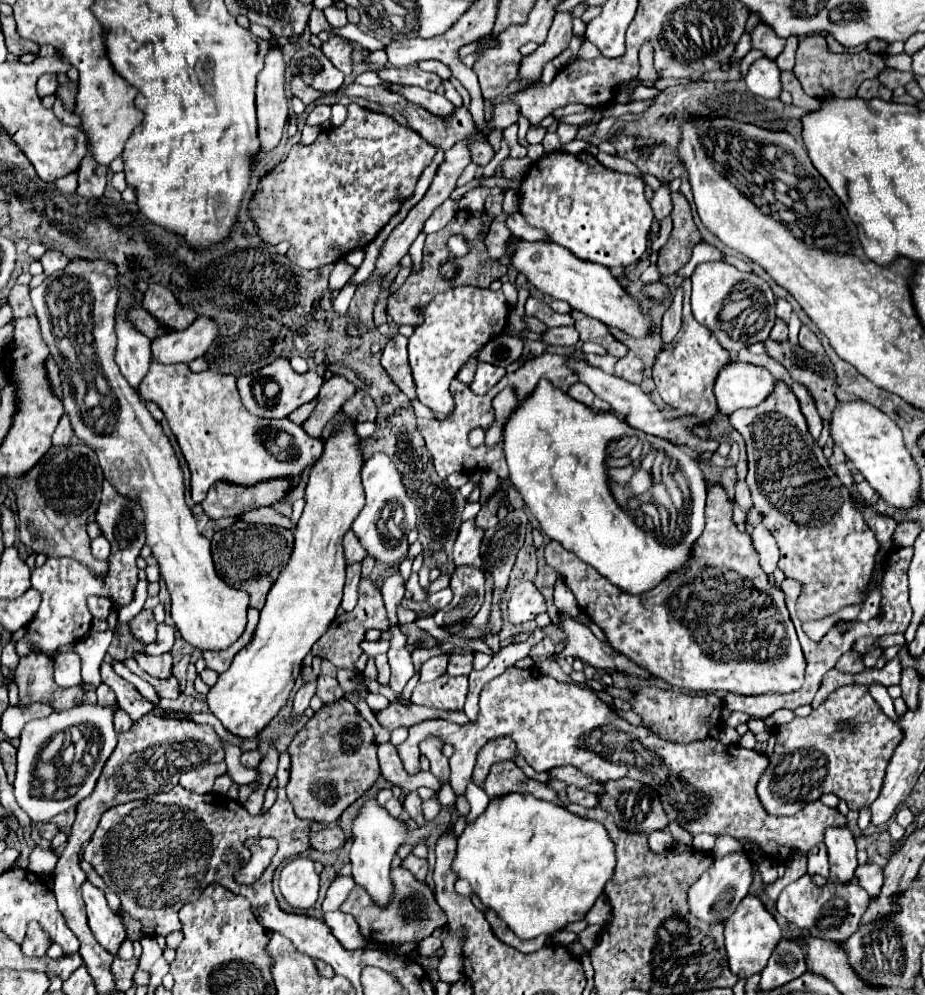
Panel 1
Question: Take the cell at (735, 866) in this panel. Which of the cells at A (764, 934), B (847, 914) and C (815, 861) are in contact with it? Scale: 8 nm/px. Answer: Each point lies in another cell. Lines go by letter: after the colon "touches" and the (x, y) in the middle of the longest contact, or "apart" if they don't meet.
A: touches (736, 908)
B: apart
C: apart

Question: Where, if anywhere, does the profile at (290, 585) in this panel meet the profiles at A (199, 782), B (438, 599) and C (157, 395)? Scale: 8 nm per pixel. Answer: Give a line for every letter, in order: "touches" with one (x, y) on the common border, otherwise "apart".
A: apart
B: apart
C: touches (320, 454)

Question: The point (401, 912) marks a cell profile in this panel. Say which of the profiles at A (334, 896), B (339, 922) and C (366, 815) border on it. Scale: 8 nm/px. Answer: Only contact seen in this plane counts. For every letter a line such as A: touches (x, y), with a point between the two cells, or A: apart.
A: touches (346, 898)
B: touches (356, 923)
C: touches (370, 895)

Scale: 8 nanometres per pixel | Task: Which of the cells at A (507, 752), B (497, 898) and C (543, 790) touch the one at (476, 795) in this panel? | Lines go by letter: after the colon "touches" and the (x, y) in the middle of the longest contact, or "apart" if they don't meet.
A: touches (475, 783)
B: touches (480, 814)
C: touches (486, 793)

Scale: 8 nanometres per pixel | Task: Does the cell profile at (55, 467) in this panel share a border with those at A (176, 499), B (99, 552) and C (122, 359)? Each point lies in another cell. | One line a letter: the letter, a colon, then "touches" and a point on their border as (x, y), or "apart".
A: touches (97, 458)
B: touches (94, 555)
C: apart

